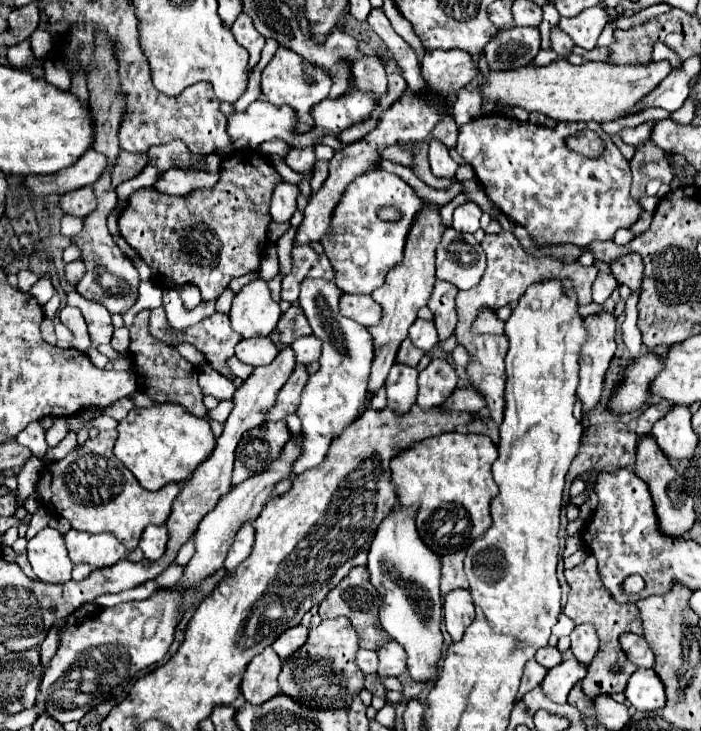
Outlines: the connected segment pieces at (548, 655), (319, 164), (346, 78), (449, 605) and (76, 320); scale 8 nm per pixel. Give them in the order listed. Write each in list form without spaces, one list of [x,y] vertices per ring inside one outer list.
[[[546,645],[546,647],[542,647],[542,649],[538,649],[536,651],[536,657],[534,657],[540,665],[544,665],[544,667],[554,667],[554,665],[558,665],[560,661],[562,661],[562,655],[560,655],[560,651],[558,651],[558,647],[552,647],[552,645]]]
[[[316,161],[314,175],[312,175],[312,181],[310,181],[310,187],[312,187],[310,195],[314,195],[322,187],[322,183],[326,181],[326,177],[328,177],[328,163],[326,161]]]
[[[340,63],[338,67],[330,69],[330,77],[334,79],[334,85],[330,89],[330,97],[334,95],[340,95],[340,93],[346,93],[352,83],[350,83],[350,75],[348,75],[348,65],[346,63]]]
[[[454,589],[444,597],[444,623],[452,641],[462,639],[466,627],[474,621],[474,603],[468,589]]]
[[[66,305],[66,307],[60,311],[60,321],[74,333],[74,337],[76,337],[78,343],[84,343],[84,341],[86,341],[86,349],[88,349],[88,345],[90,345],[90,337],[88,337],[86,321],[84,321],[80,309],[76,309],[76,307],[68,307],[68,305]]]

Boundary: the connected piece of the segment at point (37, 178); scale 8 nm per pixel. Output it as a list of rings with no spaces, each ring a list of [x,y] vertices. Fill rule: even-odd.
[[[88,149],[76,163],[70,167],[54,173],[54,175],[30,175],[26,177],[26,185],[36,195],[50,195],[50,193],[68,193],[98,181],[98,177],[106,171],[108,157],[100,155],[94,149]]]

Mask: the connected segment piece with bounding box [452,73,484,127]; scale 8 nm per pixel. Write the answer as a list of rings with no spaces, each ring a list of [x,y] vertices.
[[[478,73],[466,87],[462,87],[456,95],[456,101],[452,105],[452,115],[456,119],[456,125],[462,127],[464,123],[470,123],[480,115],[482,109],[482,97],[480,97],[480,85],[482,85],[482,75]]]

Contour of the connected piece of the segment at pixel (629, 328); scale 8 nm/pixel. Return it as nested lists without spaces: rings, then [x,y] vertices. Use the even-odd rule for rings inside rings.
[[[626,307],[626,321],[622,323],[622,335],[624,335],[624,343],[630,349],[632,357],[638,357],[644,349],[642,345],[642,335],[640,329],[636,327],[636,309],[634,307]]]

